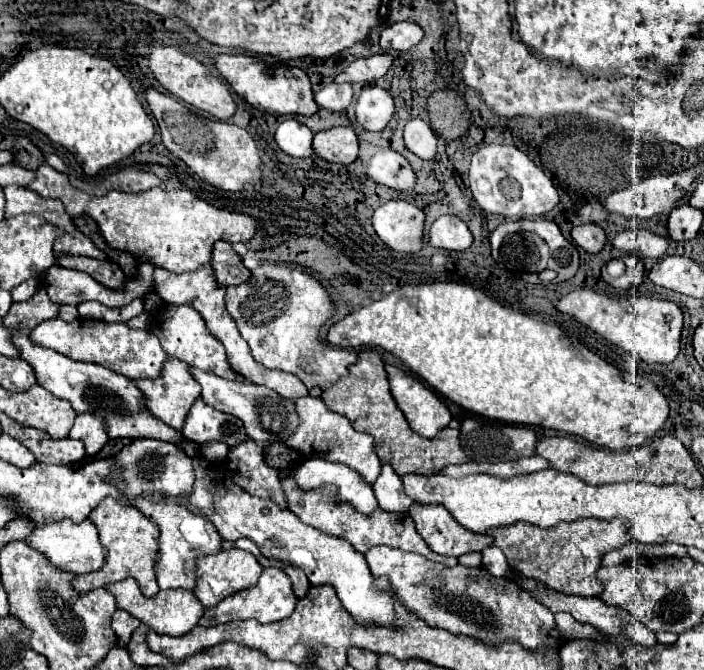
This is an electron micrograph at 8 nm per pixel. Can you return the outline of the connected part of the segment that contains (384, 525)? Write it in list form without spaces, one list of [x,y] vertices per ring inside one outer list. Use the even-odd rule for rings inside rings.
[[[282,481],[282,487],[284,487],[286,499],[288,499],[288,509],[292,513],[296,513],[302,523],[316,527],[316,529],[324,531],[326,535],[346,539],[360,553],[366,553],[366,549],[374,547],[374,545],[388,545],[388,547],[398,547],[402,551],[420,553],[426,559],[444,563],[446,567],[454,567],[458,563],[456,557],[436,555],[434,551],[430,551],[430,547],[424,543],[424,539],[416,531],[412,517],[396,517],[396,513],[384,513],[382,509],[378,509],[372,517],[360,517],[360,513],[356,513],[354,509],[348,509],[348,505],[332,505],[332,501],[328,501],[328,497],[324,497],[324,493],[302,493],[302,489],[296,489],[296,485],[292,485],[290,481]]]

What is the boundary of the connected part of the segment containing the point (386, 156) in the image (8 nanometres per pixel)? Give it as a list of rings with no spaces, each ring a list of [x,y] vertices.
[[[392,149],[378,151],[368,161],[366,175],[374,183],[380,183],[380,185],[386,185],[386,187],[398,189],[398,191],[410,191],[416,183],[416,175],[414,175],[412,167],[408,165],[408,161]]]

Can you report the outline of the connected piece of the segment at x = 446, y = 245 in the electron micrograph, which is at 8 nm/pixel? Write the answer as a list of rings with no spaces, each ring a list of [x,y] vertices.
[[[442,215],[432,223],[428,243],[448,251],[466,251],[472,245],[472,233],[456,215]]]

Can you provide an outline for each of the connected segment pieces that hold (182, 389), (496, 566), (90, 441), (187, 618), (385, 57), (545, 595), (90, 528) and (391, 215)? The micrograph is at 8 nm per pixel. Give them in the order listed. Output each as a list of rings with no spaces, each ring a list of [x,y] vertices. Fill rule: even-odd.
[[[168,357],[160,381],[136,381],[136,385],[144,393],[150,413],[178,431],[184,427],[190,407],[200,397],[200,385],[192,381],[188,365],[174,357]]]
[[[488,547],[482,551],[482,563],[492,575],[506,575],[510,571],[510,565],[506,561],[506,555],[498,547]]]
[[[84,413],[84,415],[76,417],[70,437],[80,439],[84,443],[88,455],[96,455],[108,441],[104,421],[100,419],[100,415],[92,415],[92,413]]]
[[[124,579],[124,581],[118,581],[118,583],[106,585],[106,589],[116,597],[118,609],[128,611],[136,619],[140,619],[144,625],[152,627],[158,635],[182,637],[196,627],[196,623],[200,621],[200,617],[206,611],[204,605],[194,595],[194,591],[188,591],[188,589],[166,589],[166,591],[160,591],[158,595],[154,595],[154,597],[144,597],[134,579]]]
[[[380,53],[372,55],[368,59],[356,59],[352,65],[348,65],[334,83],[358,83],[358,81],[374,81],[388,73],[392,65],[392,55]]]
[[[546,589],[546,591],[536,591],[534,593],[536,599],[540,599],[540,603],[544,603],[548,609],[552,609],[554,613],[556,611],[566,611],[566,613],[572,613],[572,617],[580,623],[588,623],[592,625],[594,629],[598,629],[602,635],[606,637],[620,637],[620,635],[628,635],[630,641],[636,641],[644,647],[654,647],[658,645],[658,639],[656,635],[640,621],[636,621],[630,613],[626,613],[624,609],[620,607],[612,607],[612,605],[606,605],[604,601],[600,601],[598,597],[592,597],[592,599],[586,599],[586,597],[576,597],[576,595],[564,595],[564,593],[558,593],[558,591],[552,591],[552,589]]]
[[[62,521],[62,523],[42,523],[38,525],[32,535],[26,541],[32,549],[36,549],[38,553],[46,555],[46,559],[62,569],[62,571],[70,571],[70,573],[90,573],[96,571],[100,567],[100,563],[104,563],[104,547],[98,541],[98,533],[96,527],[92,525],[92,521],[82,521],[82,523],[74,523],[74,521]]]
[[[386,201],[372,215],[376,235],[394,251],[416,253],[422,247],[424,213],[408,201]]]

